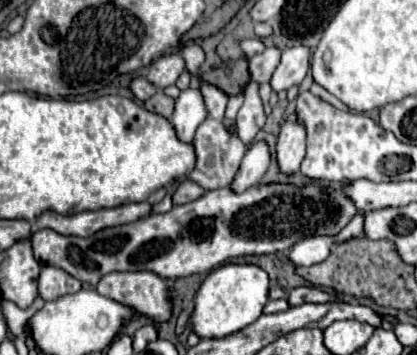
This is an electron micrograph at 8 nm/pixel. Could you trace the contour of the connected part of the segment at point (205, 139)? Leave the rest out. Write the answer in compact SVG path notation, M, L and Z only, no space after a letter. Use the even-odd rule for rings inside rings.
M200 80L200 90L204 94L204 102L208 108L208 118L198 126L196 136L194 136L194 148L196 148L196 168L186 176L194 182L198 182L204 190L216 190L216 188L224 188L228 186L240 166L240 160L246 152L246 146L232 134L226 132L226 128L222 126L222 118L224 118L224 110L228 104L228 96L218 90L212 84L206 84Z

